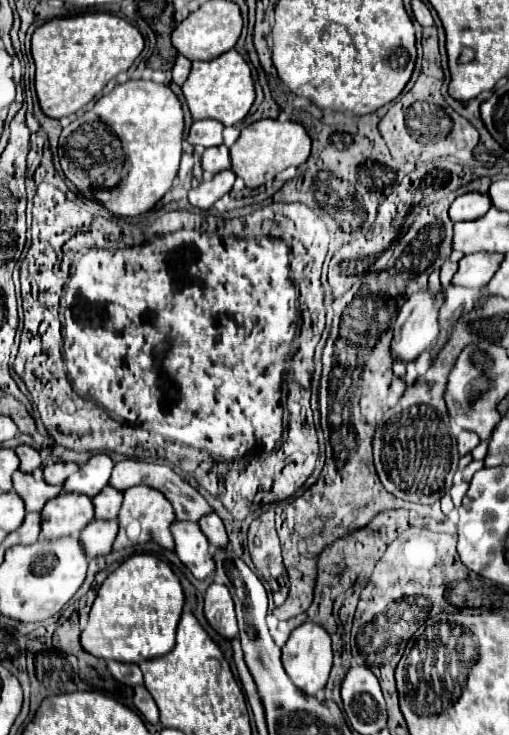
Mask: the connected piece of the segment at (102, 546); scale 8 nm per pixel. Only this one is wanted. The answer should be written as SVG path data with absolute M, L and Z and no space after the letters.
M90 520L90 524L80 532L80 544L88 558L104 556L112 550L114 536L118 532L116 520Z

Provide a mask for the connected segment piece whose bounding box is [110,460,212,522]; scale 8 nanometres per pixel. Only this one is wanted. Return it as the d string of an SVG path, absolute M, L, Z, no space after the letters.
M120 460L114 464L114 472L110 476L110 486L116 488L116 490L126 490L130 486L138 486L138 484L146 484L158 492L162 492L172 508L174 508L174 514L176 514L176 520L200 520L200 514L206 514L206 512L212 512L210 504L202 498L202 494L192 488L186 480L182 480L170 466L166 464L154 464L154 462L144 462L144 460Z

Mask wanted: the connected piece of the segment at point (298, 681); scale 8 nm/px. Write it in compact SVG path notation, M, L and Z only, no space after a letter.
M304 622L302 626L298 626L288 642L282 648L282 666L286 670L286 674L290 676L290 680L308 696L316 696L328 682L330 676L330 668L332 668L332 648L330 648L330 634L314 624L314 622Z

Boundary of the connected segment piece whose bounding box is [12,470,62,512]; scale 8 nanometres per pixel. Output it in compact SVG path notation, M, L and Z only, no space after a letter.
M20 470L12 474L12 482L14 482L14 490L24 500L26 512L40 512L46 500L58 496L62 490L62 486L50 486L42 478L36 478L34 474L26 474Z

